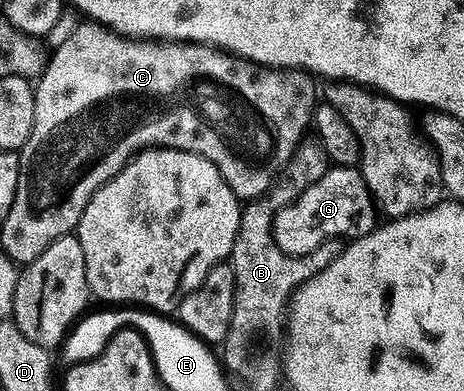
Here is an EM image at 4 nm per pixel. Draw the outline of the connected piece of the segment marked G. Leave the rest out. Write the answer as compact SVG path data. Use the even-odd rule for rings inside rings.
M331 167L307 191L281 209L273 220L273 238L284 253L301 257L315 251L324 241L356 239L375 228L375 206L360 168Z

